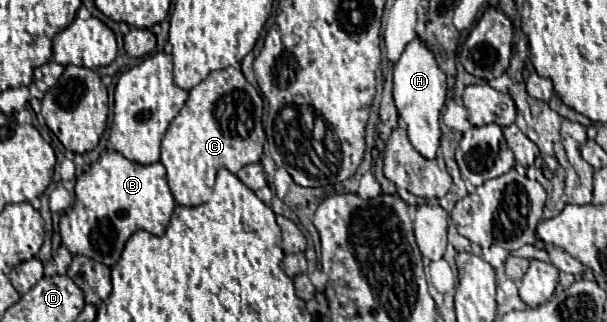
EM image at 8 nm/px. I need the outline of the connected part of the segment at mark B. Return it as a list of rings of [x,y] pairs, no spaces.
[[[105,151],[77,177],[75,205],[61,217],[59,231],[63,243],[73,255],[87,255],[113,267],[119,261],[127,239],[137,229],[163,235],[173,209],[175,199],[169,191],[165,167],[161,163],[141,165],[125,159],[117,151]]]

